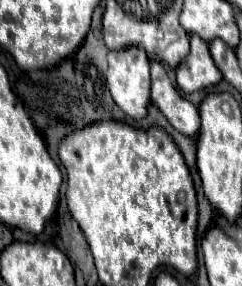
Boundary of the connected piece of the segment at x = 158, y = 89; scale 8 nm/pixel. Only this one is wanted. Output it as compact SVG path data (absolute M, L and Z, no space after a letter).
M151 59L149 63L151 63L151 101L163 111L163 115L177 131L195 137L199 133L197 107L177 93L163 65L157 59Z

